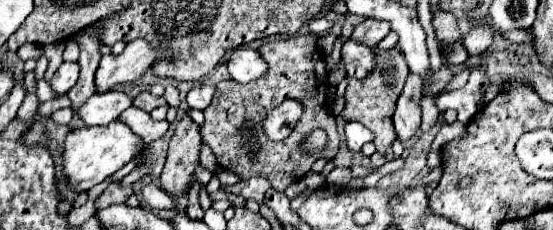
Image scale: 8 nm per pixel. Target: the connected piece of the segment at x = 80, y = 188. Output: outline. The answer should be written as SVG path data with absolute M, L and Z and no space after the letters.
M113 121L105 127L71 129L65 135L65 145L63 145L63 175L67 177L67 183L75 193L89 191L97 183L111 177L115 171L119 171L125 163L129 163L143 147L145 143L141 141L141 137L137 137L121 121Z

